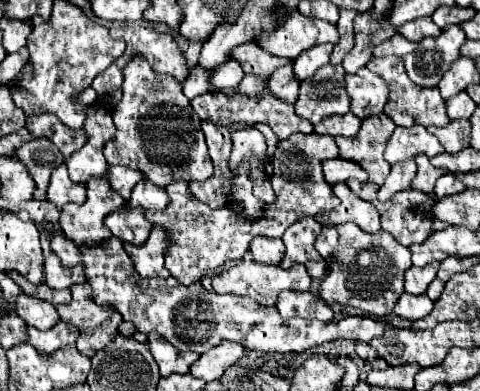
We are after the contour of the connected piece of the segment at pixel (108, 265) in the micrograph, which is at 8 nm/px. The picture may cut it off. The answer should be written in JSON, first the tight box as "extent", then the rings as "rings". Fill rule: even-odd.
{"extent":[50,233,392,353],"rings":[[[62,233],[50,237],[50,247],[66,267],[84,265],[84,273],[94,291],[94,301],[98,305],[112,307],[122,315],[124,321],[132,321],[138,331],[150,333],[158,331],[168,343],[172,343],[180,351],[208,351],[210,347],[218,347],[222,341],[234,341],[244,349],[258,353],[302,353],[314,349],[326,341],[350,339],[350,341],[372,341],[380,337],[384,329],[392,327],[388,323],[372,321],[370,317],[344,317],[342,321],[304,321],[290,319],[282,323],[282,317],[274,311],[274,307],[262,307],[254,303],[250,297],[240,295],[218,295],[214,291],[204,289],[202,281],[194,285],[178,285],[174,277],[168,279],[142,279],[134,273],[134,265],[128,253],[122,247],[122,241],[112,237],[104,245],[90,249],[90,261],[86,249],[74,245]]]}

